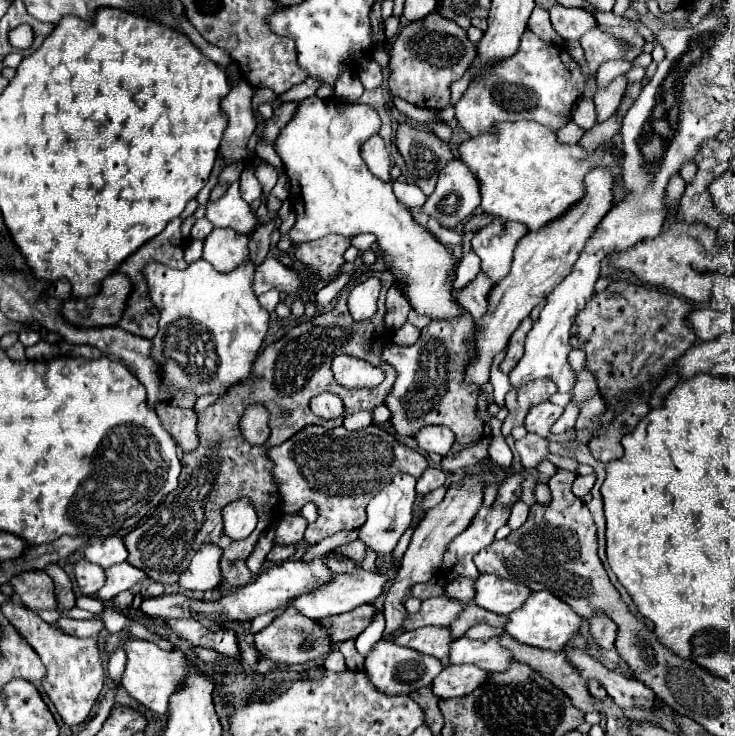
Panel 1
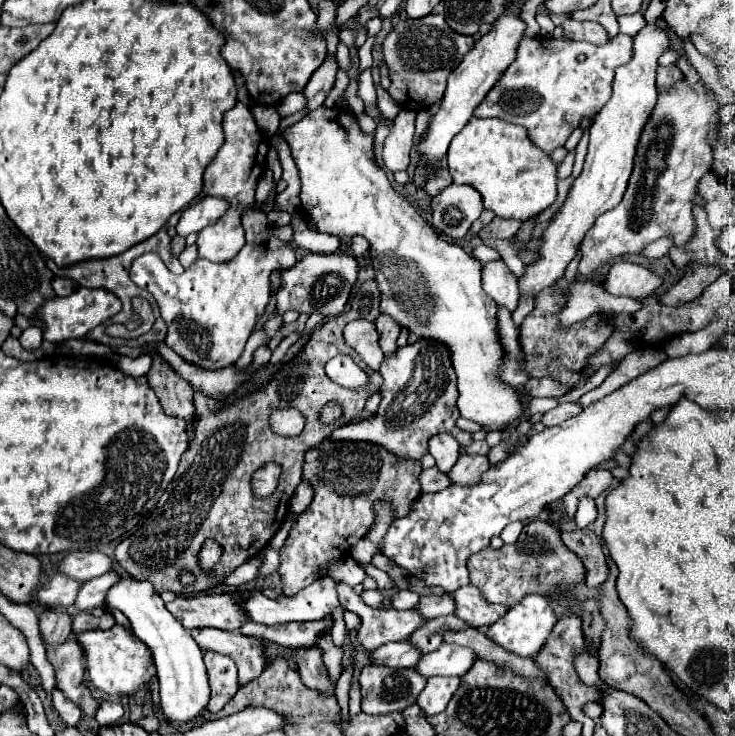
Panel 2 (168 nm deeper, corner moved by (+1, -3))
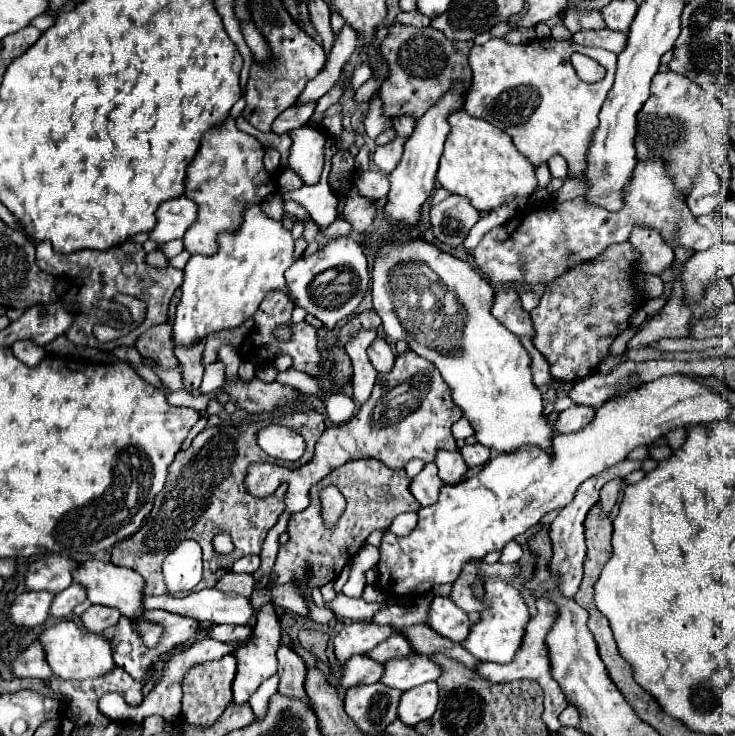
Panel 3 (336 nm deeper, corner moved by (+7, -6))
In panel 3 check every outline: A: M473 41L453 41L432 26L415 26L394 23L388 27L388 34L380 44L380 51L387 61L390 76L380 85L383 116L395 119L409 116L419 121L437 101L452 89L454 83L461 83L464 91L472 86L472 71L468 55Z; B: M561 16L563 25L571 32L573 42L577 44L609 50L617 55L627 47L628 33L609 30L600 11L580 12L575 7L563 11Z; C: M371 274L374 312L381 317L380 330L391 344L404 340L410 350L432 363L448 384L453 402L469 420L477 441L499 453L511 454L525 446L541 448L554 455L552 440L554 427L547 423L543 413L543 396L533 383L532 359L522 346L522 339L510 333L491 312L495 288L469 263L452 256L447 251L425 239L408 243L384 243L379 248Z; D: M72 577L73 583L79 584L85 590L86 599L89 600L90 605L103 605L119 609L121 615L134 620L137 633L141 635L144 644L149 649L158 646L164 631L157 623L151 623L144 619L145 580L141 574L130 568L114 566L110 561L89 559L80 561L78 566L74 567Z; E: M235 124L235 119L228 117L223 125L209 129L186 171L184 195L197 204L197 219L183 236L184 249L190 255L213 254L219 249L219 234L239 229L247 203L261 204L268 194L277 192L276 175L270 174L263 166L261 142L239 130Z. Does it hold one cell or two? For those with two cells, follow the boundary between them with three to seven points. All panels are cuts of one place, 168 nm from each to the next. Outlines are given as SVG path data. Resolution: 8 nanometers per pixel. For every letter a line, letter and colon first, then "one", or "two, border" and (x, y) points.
A: one
B: two, border (606, 27), (581, 30), (573, 35)
C: one
D: one
E: one

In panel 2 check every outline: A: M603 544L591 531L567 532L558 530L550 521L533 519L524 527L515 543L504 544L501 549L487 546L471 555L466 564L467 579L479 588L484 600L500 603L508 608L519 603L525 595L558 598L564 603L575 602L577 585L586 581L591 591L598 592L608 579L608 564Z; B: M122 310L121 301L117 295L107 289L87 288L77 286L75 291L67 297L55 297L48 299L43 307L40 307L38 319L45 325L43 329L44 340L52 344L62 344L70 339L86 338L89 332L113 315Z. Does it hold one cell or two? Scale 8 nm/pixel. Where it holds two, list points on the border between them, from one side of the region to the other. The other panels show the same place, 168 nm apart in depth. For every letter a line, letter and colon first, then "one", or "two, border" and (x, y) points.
A: two, border (561, 532), (562, 541), (578, 556), (586, 569), (586, 580)
B: one

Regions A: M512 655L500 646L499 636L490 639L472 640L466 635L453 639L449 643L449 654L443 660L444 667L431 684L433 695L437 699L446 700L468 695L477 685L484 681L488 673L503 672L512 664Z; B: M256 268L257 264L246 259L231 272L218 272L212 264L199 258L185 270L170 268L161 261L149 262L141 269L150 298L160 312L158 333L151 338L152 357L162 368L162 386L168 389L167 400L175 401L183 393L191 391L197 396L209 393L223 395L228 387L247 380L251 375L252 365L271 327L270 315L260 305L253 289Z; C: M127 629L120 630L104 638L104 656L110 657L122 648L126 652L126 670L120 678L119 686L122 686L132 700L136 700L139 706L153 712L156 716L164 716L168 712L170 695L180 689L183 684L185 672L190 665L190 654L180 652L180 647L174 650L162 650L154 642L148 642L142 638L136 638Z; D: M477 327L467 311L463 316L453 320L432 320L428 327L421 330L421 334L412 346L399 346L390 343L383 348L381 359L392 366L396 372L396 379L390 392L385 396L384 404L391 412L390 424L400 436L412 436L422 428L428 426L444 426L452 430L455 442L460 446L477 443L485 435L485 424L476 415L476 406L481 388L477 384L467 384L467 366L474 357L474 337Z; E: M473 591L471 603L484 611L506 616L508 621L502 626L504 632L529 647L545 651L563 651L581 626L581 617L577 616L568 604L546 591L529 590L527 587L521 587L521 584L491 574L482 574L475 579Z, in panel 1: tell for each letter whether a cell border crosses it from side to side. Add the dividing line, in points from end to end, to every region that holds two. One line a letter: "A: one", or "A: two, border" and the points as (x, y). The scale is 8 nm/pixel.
A: two, border (444, 665), (469, 663), (489, 672)
B: one
C: one
D: one
E: two, border (532, 590), (523, 603), (506, 616)

